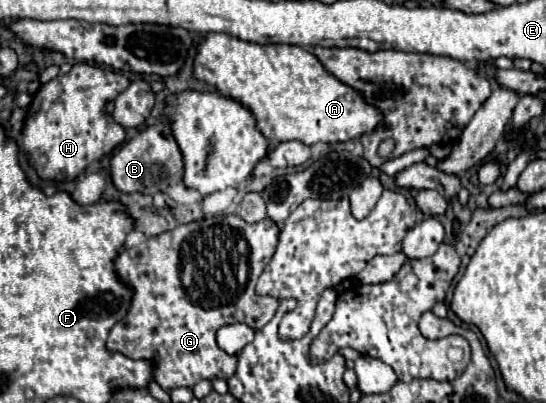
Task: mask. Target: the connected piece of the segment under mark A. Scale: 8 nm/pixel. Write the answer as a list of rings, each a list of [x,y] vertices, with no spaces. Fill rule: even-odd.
[[[209,33],[203,37],[203,41],[197,47],[197,55],[193,61],[193,77],[215,87],[223,97],[235,99],[243,107],[247,107],[255,117],[257,129],[271,143],[295,139],[305,145],[313,145],[321,141],[333,145],[339,141],[357,139],[363,133],[373,131],[383,119],[375,107],[367,105],[355,89],[351,89],[349,85],[341,83],[331,73],[327,73],[325,67],[319,63],[319,59],[311,51],[305,51],[303,47],[259,45],[259,43],[241,41],[225,33]]]

